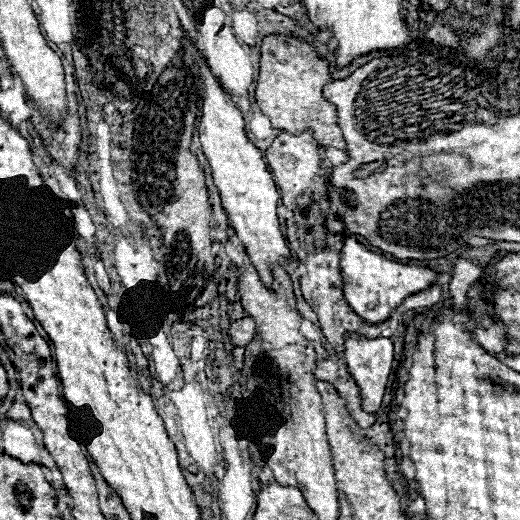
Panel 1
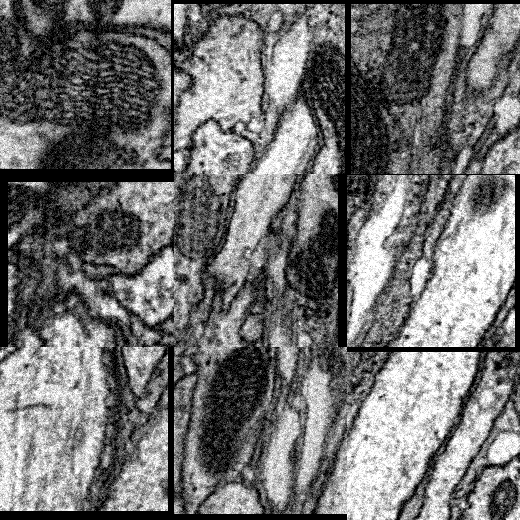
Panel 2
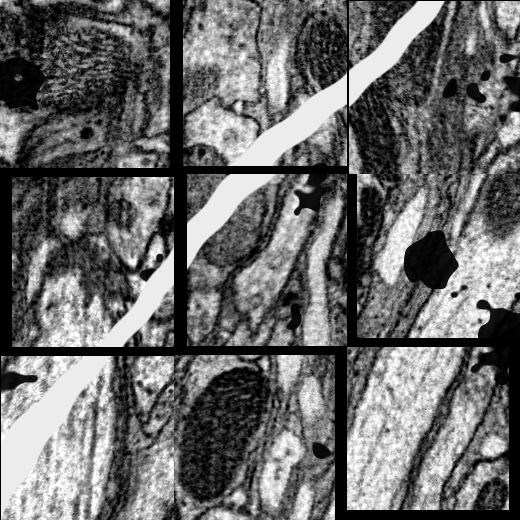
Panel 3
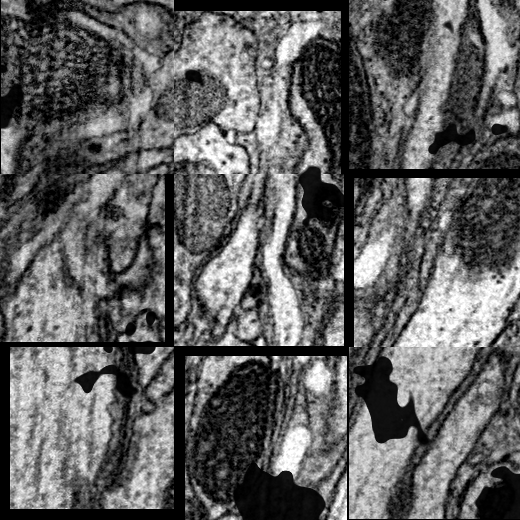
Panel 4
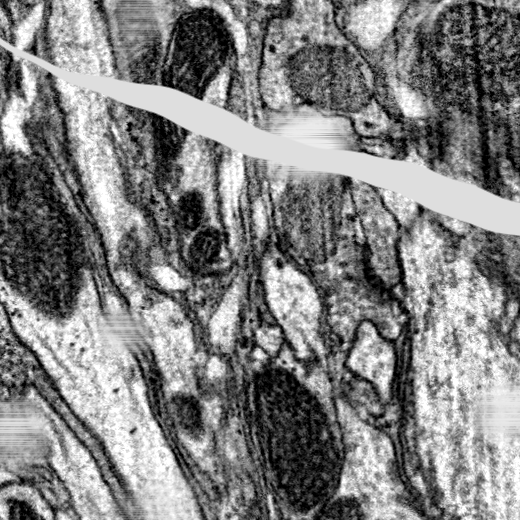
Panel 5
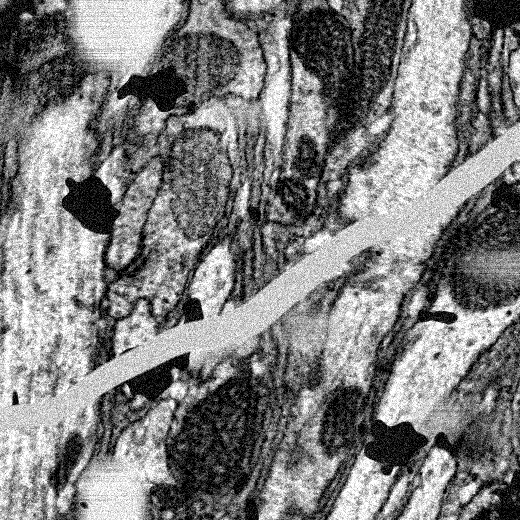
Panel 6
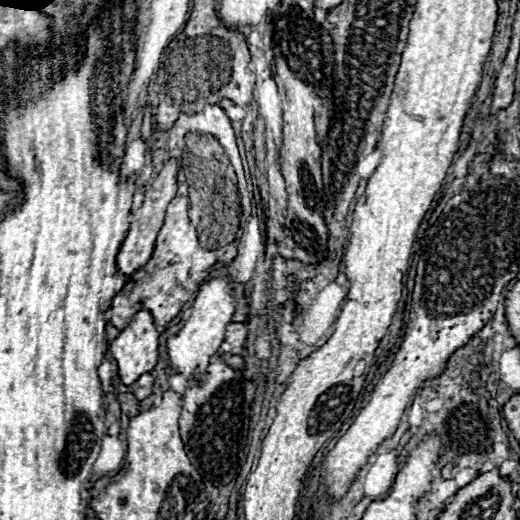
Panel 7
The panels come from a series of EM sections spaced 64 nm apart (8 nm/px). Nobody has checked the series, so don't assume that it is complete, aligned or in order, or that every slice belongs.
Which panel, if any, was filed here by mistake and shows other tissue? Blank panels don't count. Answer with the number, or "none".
none

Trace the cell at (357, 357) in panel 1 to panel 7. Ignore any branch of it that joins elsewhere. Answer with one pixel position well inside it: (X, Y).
(136, 350)

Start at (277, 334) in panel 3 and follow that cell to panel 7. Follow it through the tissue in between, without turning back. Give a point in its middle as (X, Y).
(237, 335)

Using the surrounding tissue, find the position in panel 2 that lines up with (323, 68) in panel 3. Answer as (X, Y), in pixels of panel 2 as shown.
(327, 92)

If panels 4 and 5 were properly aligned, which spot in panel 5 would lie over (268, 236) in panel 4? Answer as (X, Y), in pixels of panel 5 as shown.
(243, 248)

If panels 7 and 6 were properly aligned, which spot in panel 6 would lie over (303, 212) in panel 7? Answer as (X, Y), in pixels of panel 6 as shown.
(291, 167)

